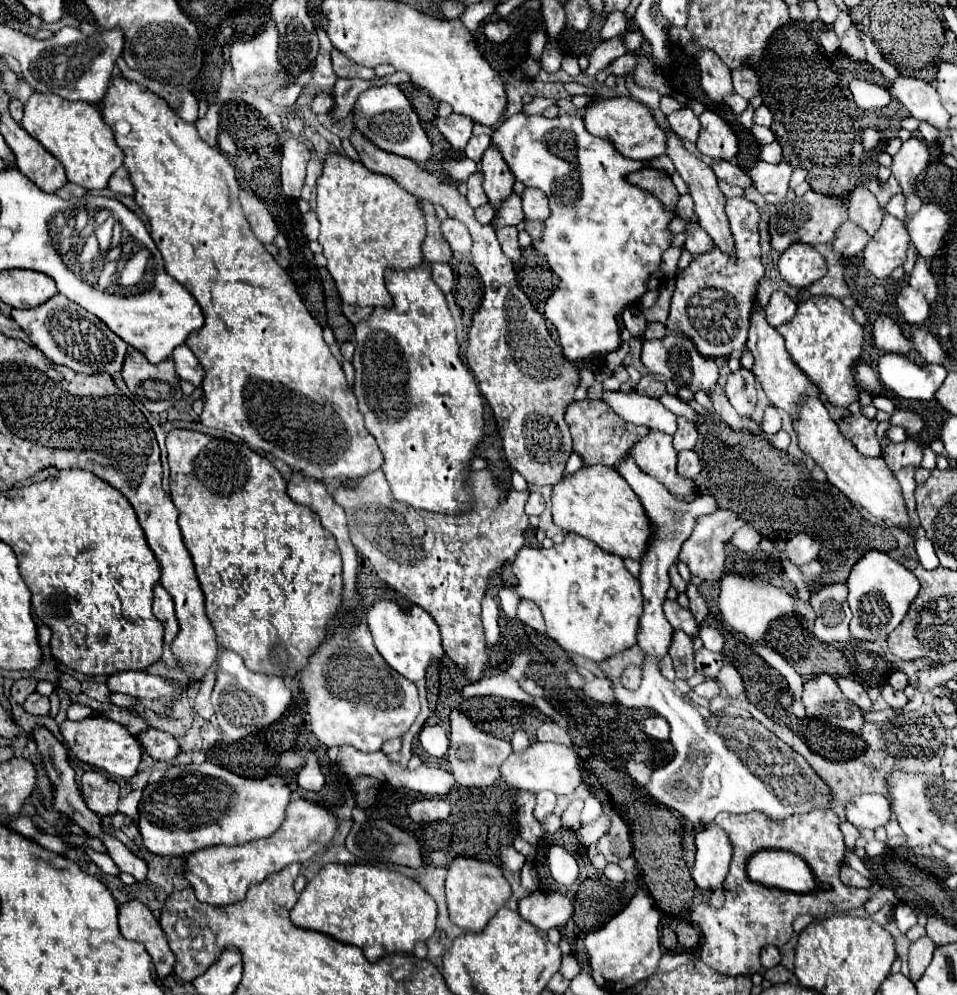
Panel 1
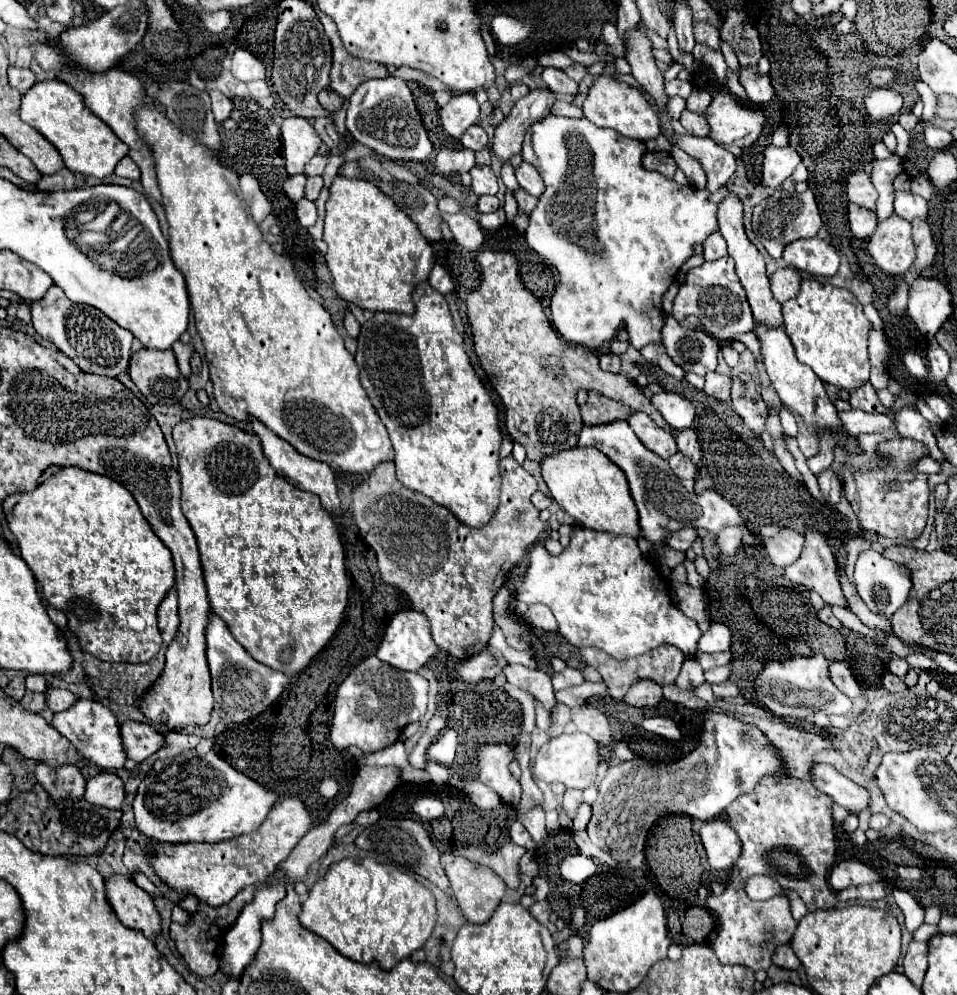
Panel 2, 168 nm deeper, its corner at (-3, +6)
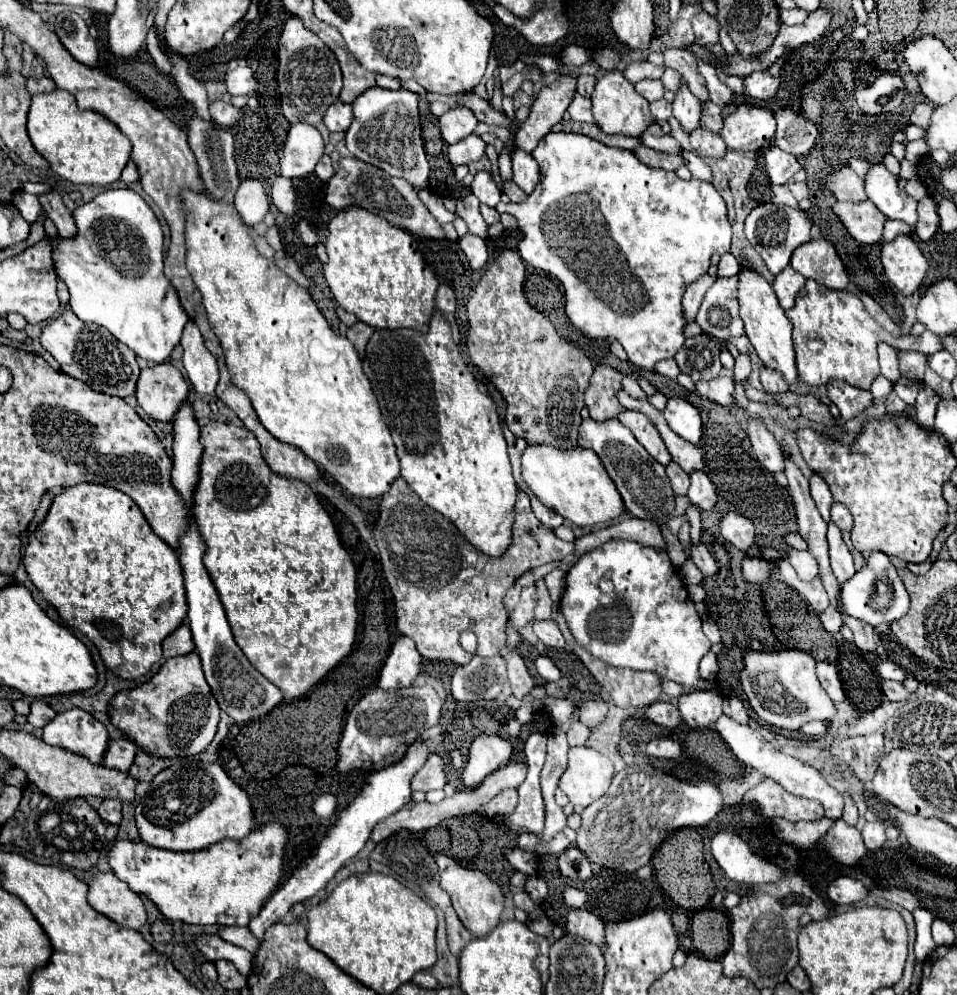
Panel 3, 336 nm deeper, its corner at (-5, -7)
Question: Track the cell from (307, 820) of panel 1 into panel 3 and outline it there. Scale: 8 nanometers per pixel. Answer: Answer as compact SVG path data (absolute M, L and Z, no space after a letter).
M268 823L256 831L252 831L242 841L220 841L210 849L200 853L174 853L158 847L150 847L146 843L132 841L116 841L108 853L108 863L114 873L128 883L134 893L144 893L148 899L156 903L156 907L174 921L196 923L196 925L248 925L248 919L262 909L266 899L278 887L284 875L284 851L288 845L288 831L282 823Z

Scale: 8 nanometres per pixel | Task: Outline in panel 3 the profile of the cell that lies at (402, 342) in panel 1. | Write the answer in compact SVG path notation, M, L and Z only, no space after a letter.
M434 311L432 313L432 319L430 319L430 329L428 333L418 333L418 331L412 331L412 329L376 329L374 335L370 337L368 341L368 347L366 347L366 355L364 355L364 373L366 377L370 379L372 383L372 391L380 403L380 411L382 411L382 417L392 433L392 439L394 439L394 445L398 449L398 459L400 459L400 475L406 479L406 483L410 485L410 489L426 503L430 505L434 511L442 513L446 519L450 519L456 529L462 533L462 537L466 541L470 541L474 547L478 547L478 551L490 555L490 557L500 557L506 547L510 545L512 541L512 521L514 521L514 503L516 503L516 481L512 477L512 469L510 469L510 461L508 461L508 449L506 449L506 441L504 441L504 435L502 435L502 427L500 427L500 417L496 413L496 405L494 401L488 397L488 395L482 395L478 391L478 385L476 385L476 379L472 375L472 371L468 369L468 365L464 363L462 355L460 355L460 349L458 345L454 343L452 339L452 331L450 331L450 323L444 319L444 315L440 311Z

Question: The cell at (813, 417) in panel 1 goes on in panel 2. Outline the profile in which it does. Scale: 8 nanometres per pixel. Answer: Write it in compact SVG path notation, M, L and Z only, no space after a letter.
M754 324L752 330L760 342L760 352L762 352L762 362L766 366L768 378L772 380L774 390L778 392L780 400L784 406L788 406L792 412L800 414L808 426L808 430L812 434L818 434L818 430L834 430L838 434L836 442L838 446L842 446L846 452L860 452L856 448L856 442L852 436L844 434L840 430L840 420L838 420L838 410L834 408L834 404L830 402L830 398L826 396L824 384L820 382L820 378L804 364L798 362L796 354L794 354L794 346L784 330L784 324L780 326L766 326L766 324Z

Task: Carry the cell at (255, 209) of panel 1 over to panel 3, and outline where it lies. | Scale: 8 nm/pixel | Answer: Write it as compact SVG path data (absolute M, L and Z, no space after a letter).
M246 179L240 183L236 197L234 197L234 205L238 209L238 213L242 215L242 219L254 227L260 221L264 221L266 213L270 211L270 203L268 197L264 193L264 187L258 179Z

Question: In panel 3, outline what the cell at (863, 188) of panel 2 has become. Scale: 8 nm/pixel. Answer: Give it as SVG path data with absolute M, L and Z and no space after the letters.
M840 169L836 173L832 173L826 179L826 185L830 187L830 191L834 193L834 197L838 201L866 201L866 191L864 191L864 181L850 169Z

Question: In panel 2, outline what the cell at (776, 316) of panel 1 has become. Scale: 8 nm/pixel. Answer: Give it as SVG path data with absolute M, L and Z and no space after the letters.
M792 266L788 268L780 268L770 276L770 284L772 284L772 292L776 302L784 304L784 300L790 300L792 296L796 296L796 292L800 290L800 272Z

